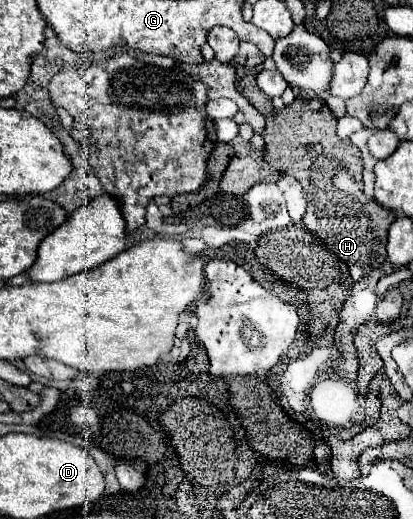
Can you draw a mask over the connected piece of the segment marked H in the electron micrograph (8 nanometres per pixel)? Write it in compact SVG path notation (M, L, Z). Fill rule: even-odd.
M295 99L273 117L267 117L261 137L265 141L265 161L287 175L293 169L293 177L303 185L307 213L301 223L321 243L327 243L327 275L335 285L341 291L351 291L371 271L383 271L383 277L393 273L395 267L387 261L385 245L387 229L397 215L363 195L361 153L351 139L337 135L337 119L327 103L319 99Z

